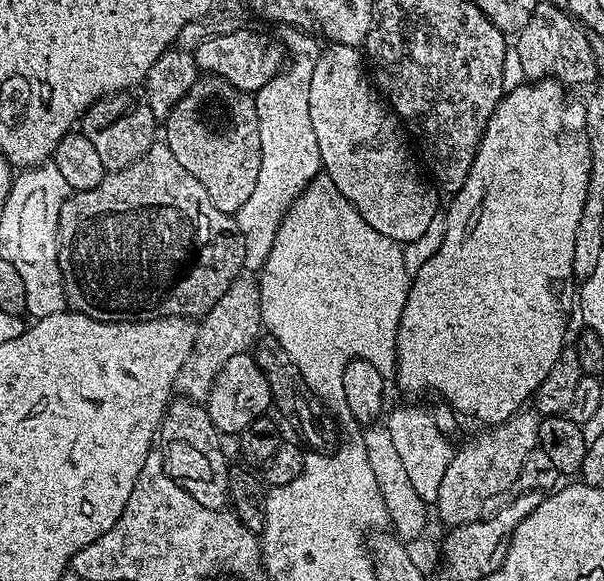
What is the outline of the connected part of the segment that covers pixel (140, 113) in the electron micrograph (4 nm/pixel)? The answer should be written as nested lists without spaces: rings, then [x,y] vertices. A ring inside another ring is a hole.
[[[136,88],[104,98],[104,105],[105,113],[90,112],[80,122],[79,129],[87,139],[91,139],[106,171],[112,171],[135,163],[135,159],[139,159],[155,144],[159,137],[159,121],[154,117],[144,92]]]

